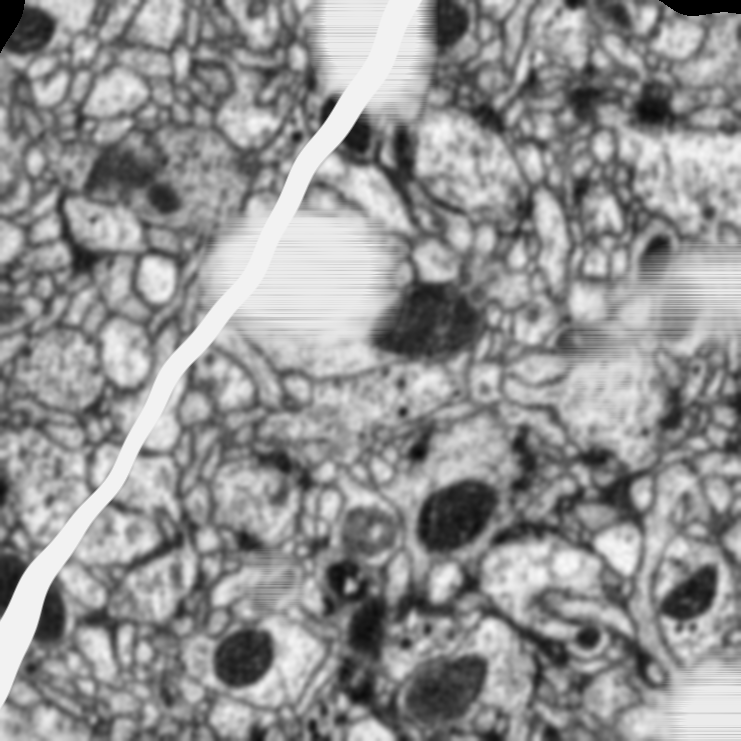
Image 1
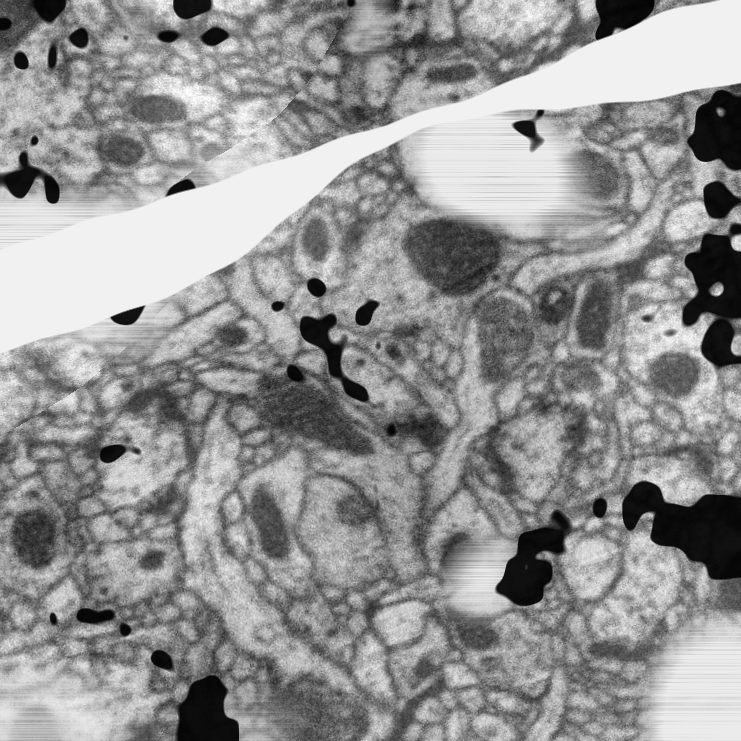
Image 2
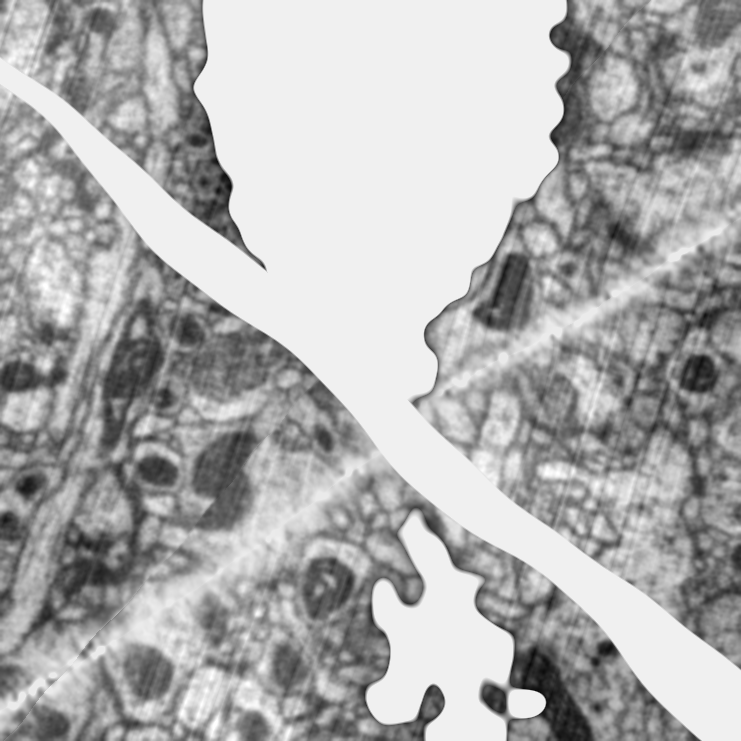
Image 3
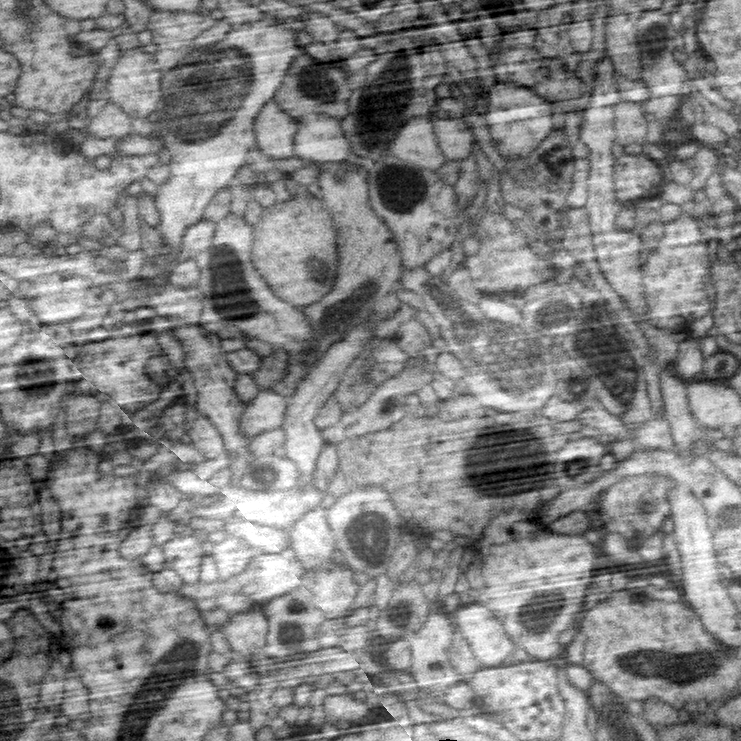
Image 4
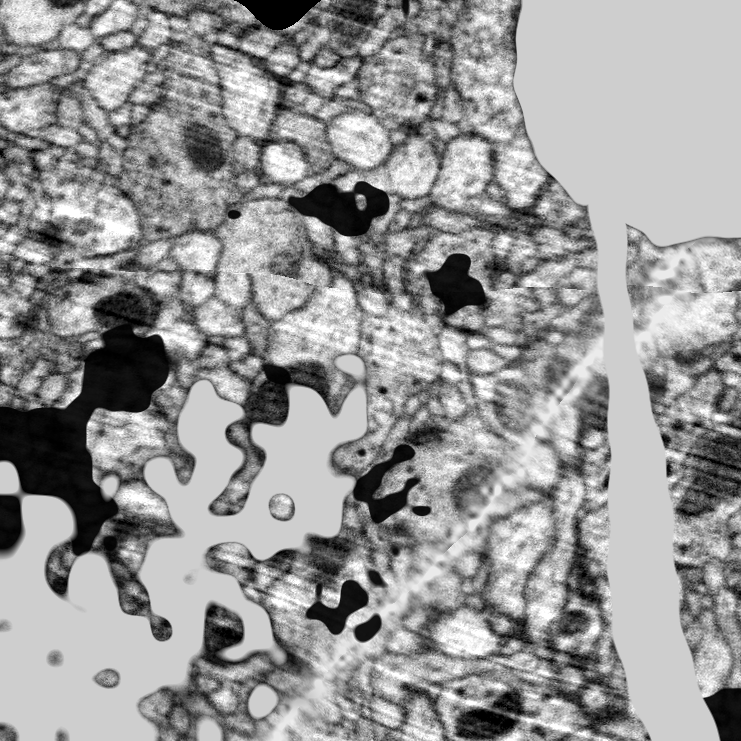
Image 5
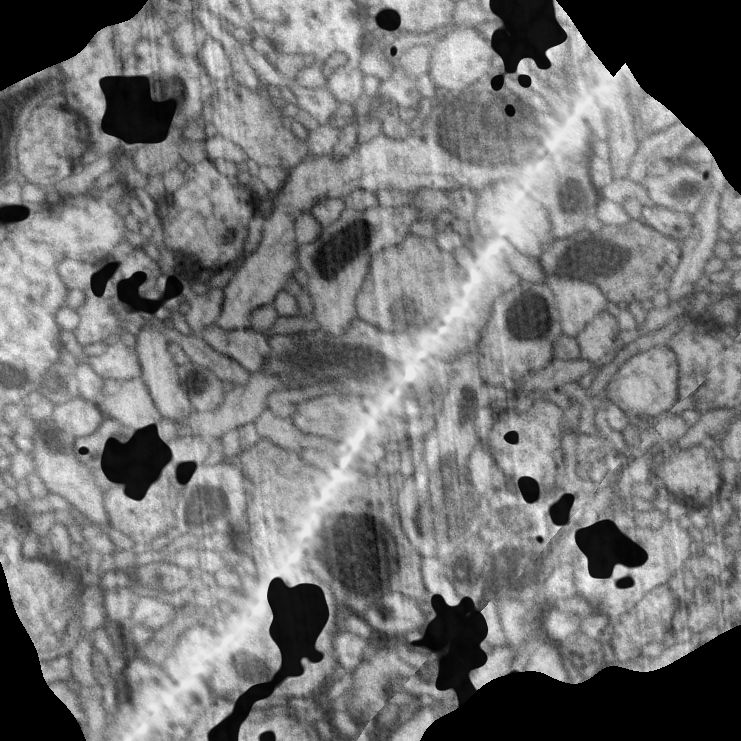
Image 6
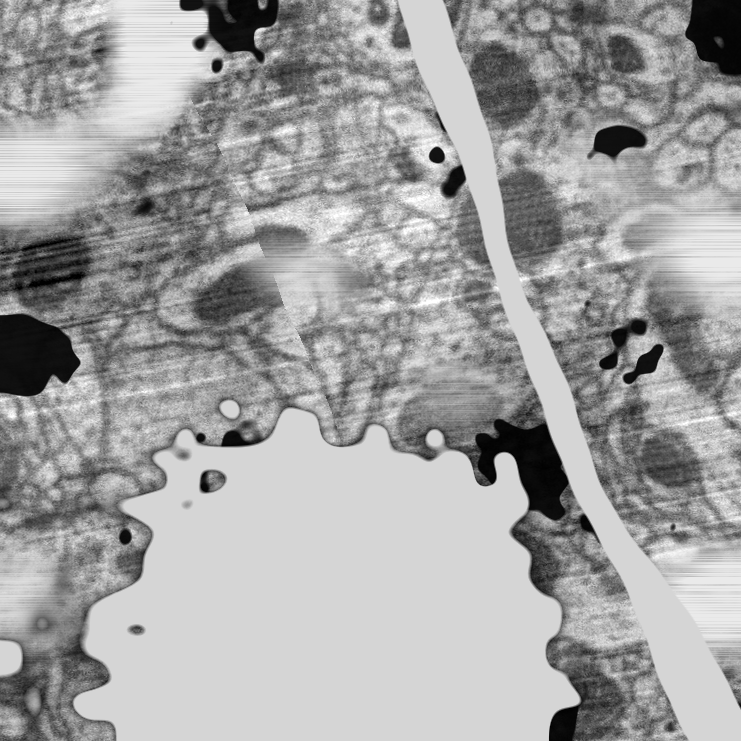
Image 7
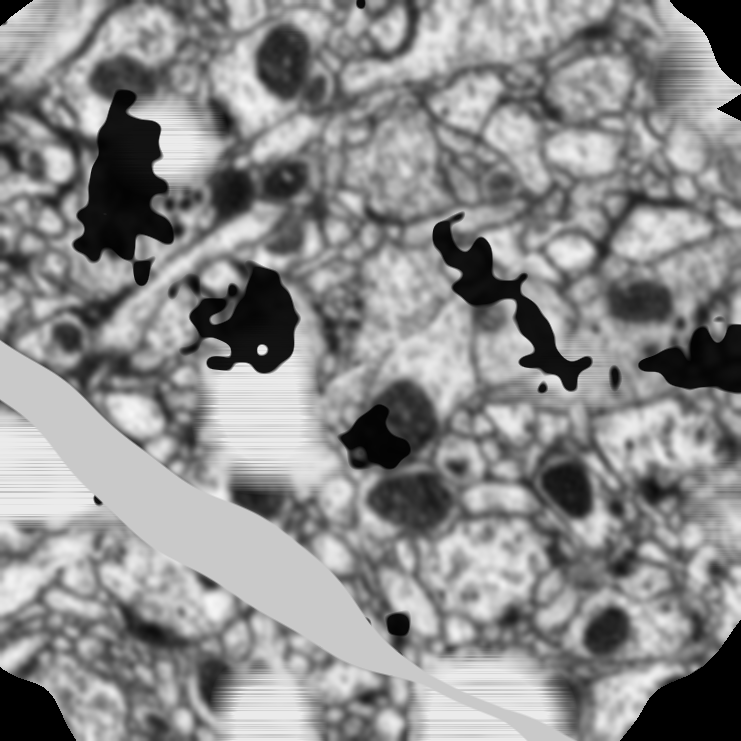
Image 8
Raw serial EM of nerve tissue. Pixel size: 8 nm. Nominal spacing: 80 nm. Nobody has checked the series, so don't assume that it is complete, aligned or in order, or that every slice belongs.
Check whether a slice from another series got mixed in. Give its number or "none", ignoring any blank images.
7

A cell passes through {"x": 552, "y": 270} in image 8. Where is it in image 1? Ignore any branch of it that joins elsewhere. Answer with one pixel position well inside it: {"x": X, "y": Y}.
{"x": 228, "y": 338}

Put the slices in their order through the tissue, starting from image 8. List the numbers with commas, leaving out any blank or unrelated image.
8, 5, 1, 2, 6, 4, 3

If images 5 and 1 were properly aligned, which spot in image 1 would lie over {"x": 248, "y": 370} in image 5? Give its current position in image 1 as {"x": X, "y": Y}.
{"x": 402, "y": 274}

